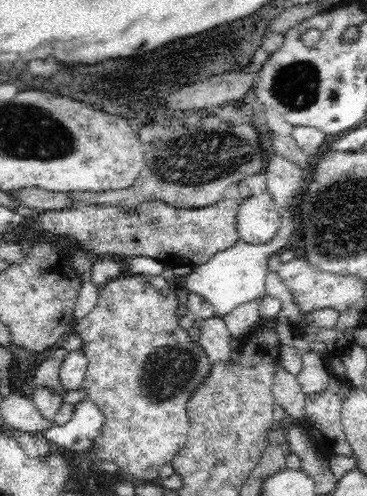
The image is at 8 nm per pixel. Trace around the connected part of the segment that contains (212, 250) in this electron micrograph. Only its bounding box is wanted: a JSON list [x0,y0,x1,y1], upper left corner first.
[28,197,242,267]

